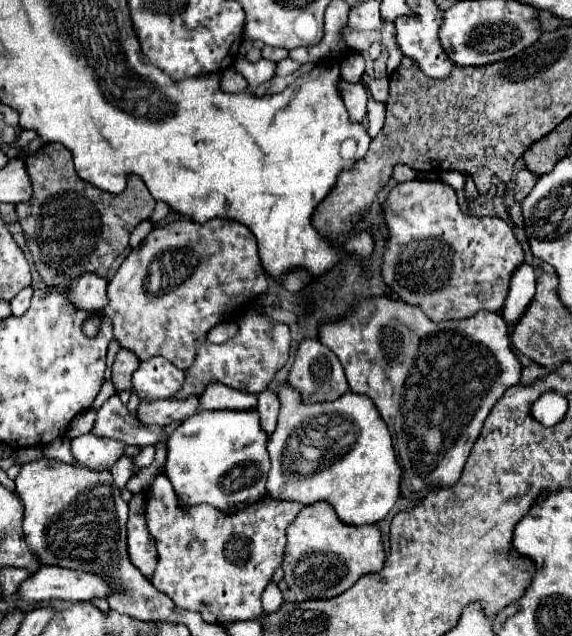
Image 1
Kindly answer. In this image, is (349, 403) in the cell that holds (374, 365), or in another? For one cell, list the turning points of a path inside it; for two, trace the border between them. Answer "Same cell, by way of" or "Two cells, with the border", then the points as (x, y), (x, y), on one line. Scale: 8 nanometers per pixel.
Two cells, with the border (350, 390), (353, 393), (358, 393), (358, 395), (367, 396), (373, 401), (381, 419), (385, 421), (385, 425), (389, 428), (392, 438)

